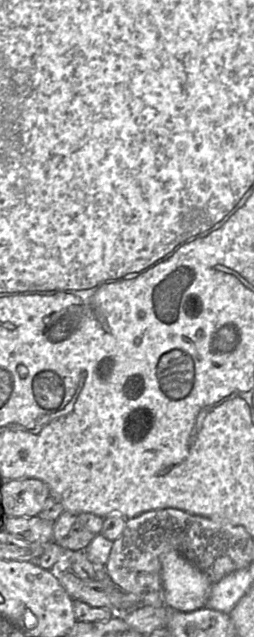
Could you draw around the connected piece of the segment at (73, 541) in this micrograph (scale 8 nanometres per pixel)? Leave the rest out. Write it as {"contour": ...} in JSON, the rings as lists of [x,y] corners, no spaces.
{"contour":[[[66,511],[53,525],[53,541],[71,551],[85,550],[95,535],[79,522],[77,515]]]}

